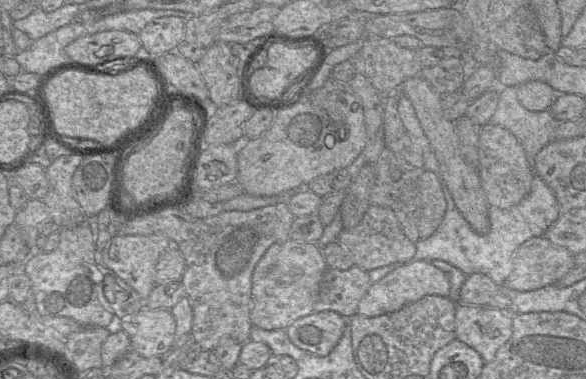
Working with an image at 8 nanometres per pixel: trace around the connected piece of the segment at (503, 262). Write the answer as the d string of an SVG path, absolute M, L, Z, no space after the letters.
M534 175L530 192L520 203L508 209L489 206L490 231L480 235L462 216L443 180L441 187L447 202L444 219L431 237L415 243L416 253L412 261L430 261L442 270L450 282L449 298L455 302L466 277L471 274L485 274L496 284L503 285L512 272L513 255L518 247L533 237L543 236L559 214L553 190L541 177Z

